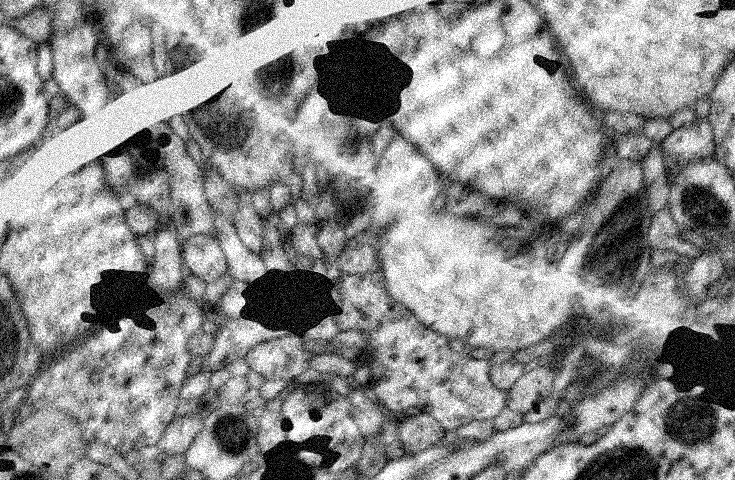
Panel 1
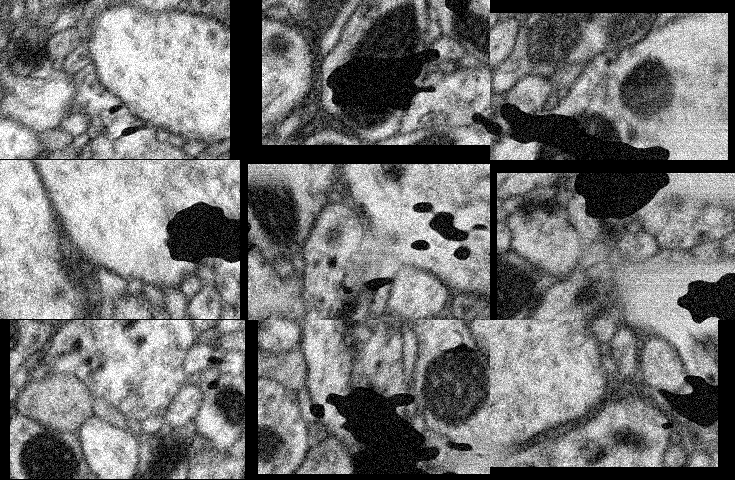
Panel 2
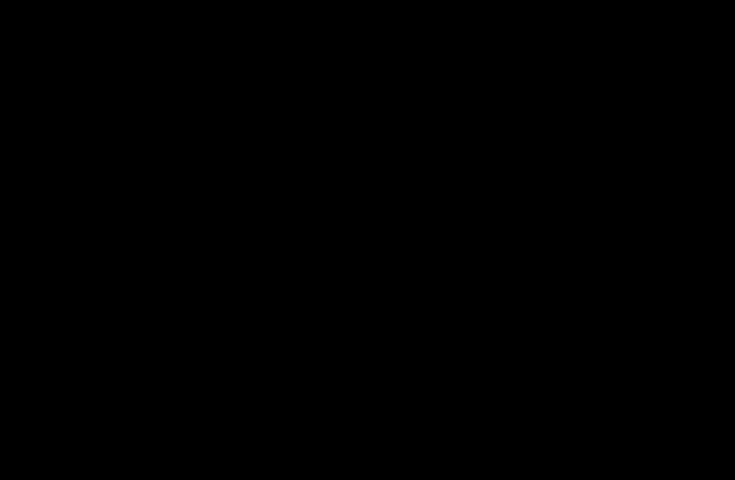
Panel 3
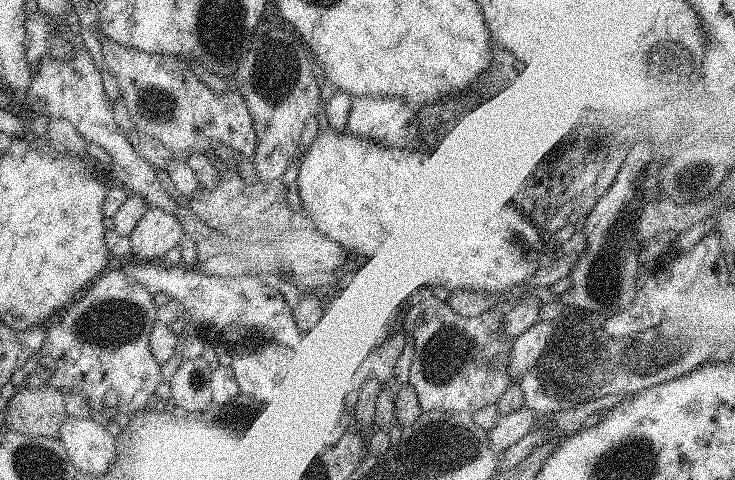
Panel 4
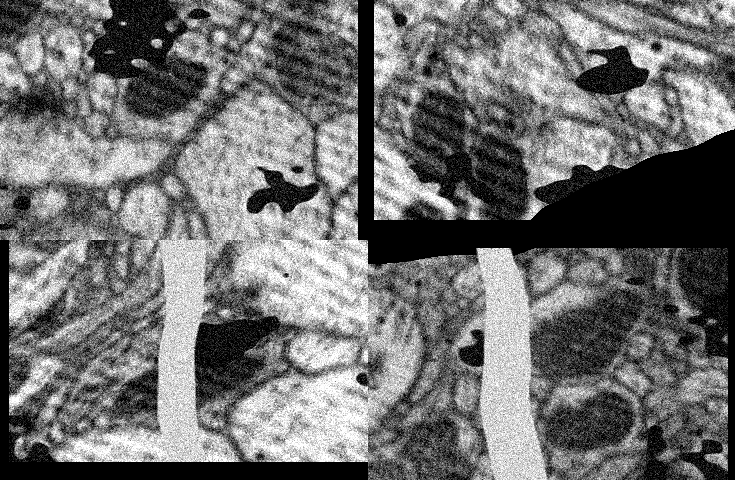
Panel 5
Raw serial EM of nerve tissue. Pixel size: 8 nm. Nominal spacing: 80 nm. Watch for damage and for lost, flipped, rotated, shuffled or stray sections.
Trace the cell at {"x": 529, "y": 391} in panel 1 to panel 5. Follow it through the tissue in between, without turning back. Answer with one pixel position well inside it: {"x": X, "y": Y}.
{"x": 485, "y": 474}

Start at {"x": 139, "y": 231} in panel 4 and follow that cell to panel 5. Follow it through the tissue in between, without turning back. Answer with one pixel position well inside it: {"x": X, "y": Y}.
{"x": 143, "y": 213}

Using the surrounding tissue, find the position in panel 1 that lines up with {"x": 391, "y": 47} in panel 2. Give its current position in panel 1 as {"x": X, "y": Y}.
{"x": 619, "y": 236}

